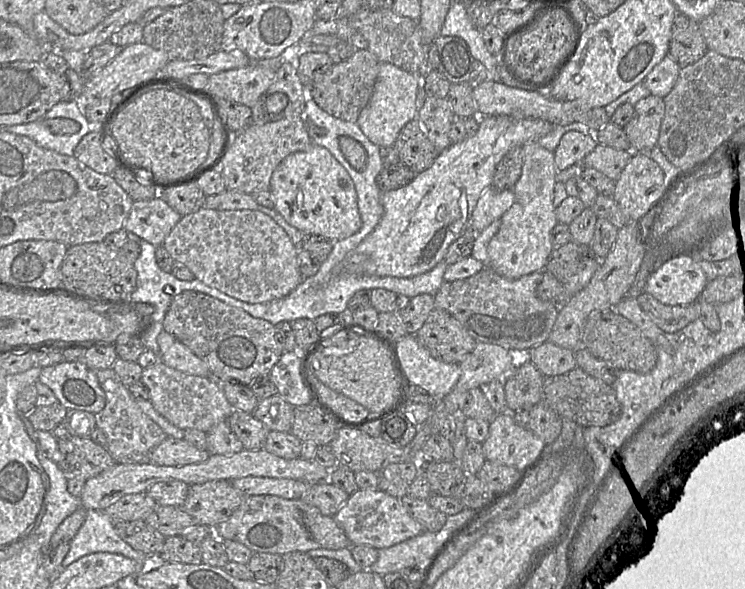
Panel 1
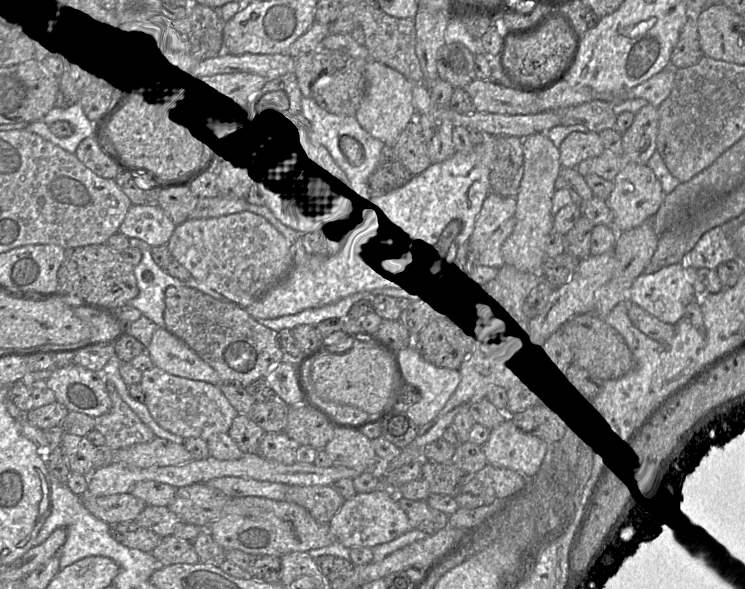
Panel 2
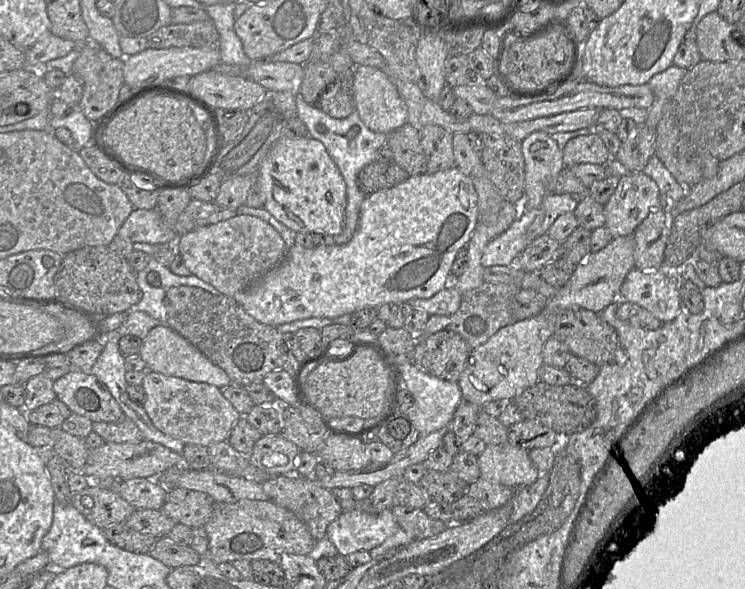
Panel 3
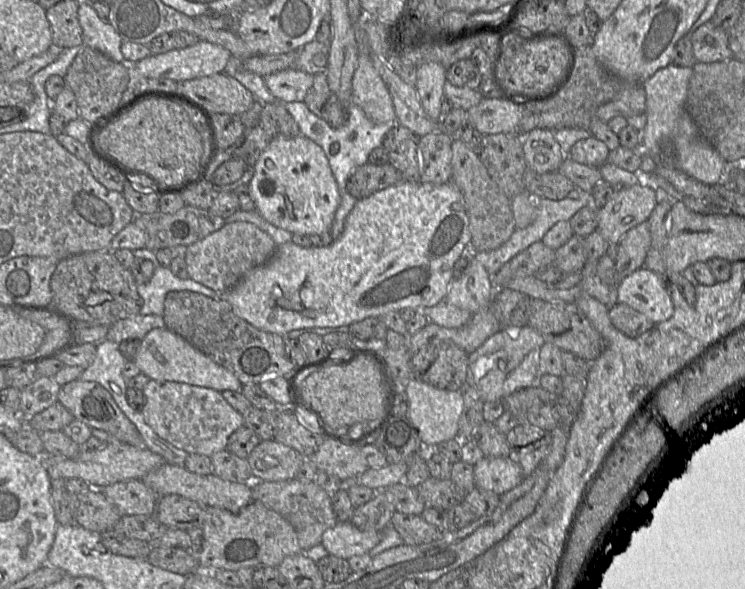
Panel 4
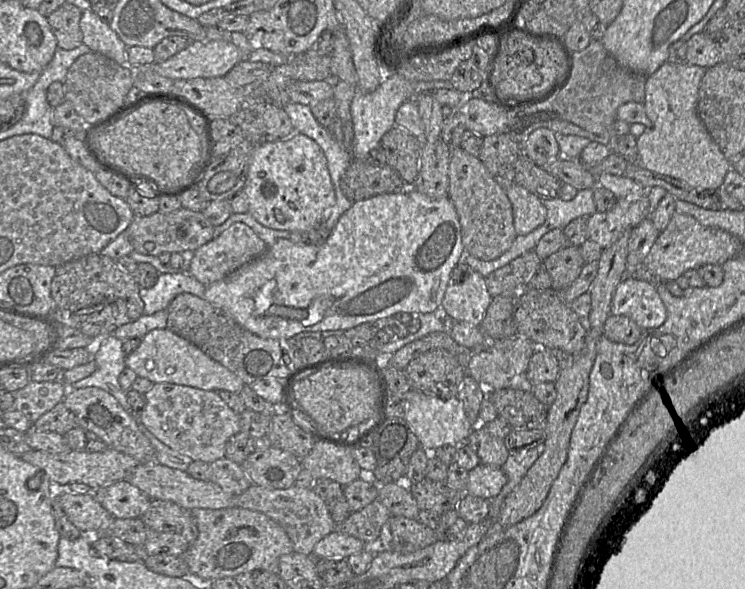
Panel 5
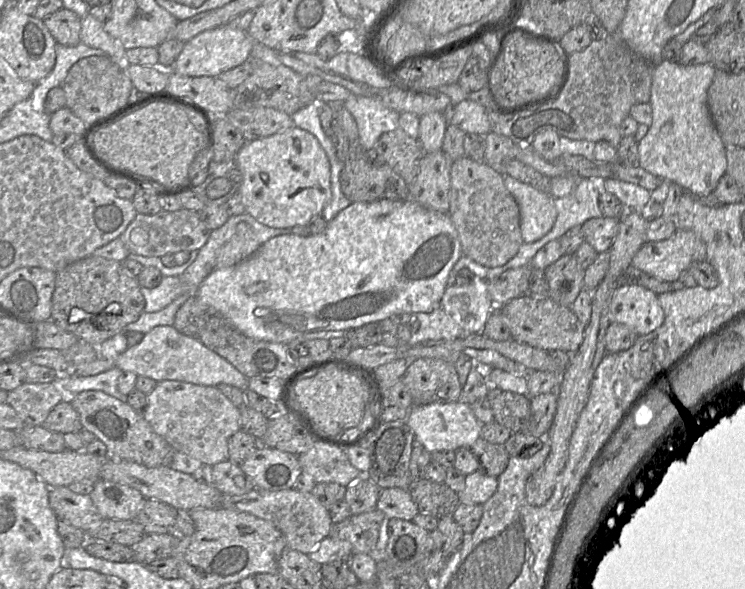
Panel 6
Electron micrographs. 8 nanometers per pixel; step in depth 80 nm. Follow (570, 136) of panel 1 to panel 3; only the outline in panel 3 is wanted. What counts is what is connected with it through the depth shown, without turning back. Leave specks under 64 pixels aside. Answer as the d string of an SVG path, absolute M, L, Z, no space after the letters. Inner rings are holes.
M598 133L570 139L562 153L566 168L583 163L606 165L612 158Z

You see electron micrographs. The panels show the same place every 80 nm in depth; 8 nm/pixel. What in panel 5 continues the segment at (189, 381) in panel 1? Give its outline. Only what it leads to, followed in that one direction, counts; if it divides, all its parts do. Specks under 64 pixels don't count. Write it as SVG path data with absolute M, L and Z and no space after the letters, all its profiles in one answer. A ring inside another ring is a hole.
M155 383L144 394L146 405L138 415L139 423L173 450L211 463L225 457L226 443L240 430L240 417L215 391L173 383Z

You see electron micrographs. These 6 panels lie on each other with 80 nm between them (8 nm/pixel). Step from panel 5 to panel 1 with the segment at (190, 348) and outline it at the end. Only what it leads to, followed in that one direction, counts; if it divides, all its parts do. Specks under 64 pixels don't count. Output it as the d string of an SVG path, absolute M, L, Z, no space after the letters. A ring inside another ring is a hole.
M164 329L159 333L157 342L160 348L160 361L168 367L190 375L210 377L208 365Z

